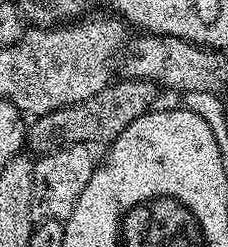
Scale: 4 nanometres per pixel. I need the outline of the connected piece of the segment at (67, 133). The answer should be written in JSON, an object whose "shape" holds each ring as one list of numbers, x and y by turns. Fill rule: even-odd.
{"shape":[[132,79,114,80,99,95,91,95,91,99,83,99,74,105,51,111,42,117,34,117,27,125,27,145,34,149,34,154,54,153,63,147,72,145,89,145,93,141,112,143,117,136,135,119,154,108,153,100,159,94,158,86,151,81,134,81]]}

